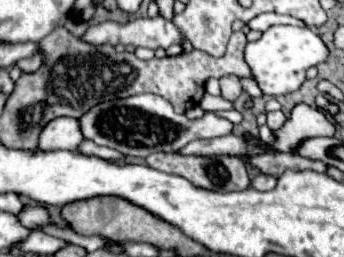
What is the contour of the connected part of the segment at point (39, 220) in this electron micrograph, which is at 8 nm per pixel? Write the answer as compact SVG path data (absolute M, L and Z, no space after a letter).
M26 204L20 214L16 214L18 222L28 230L42 230L46 224L54 224L50 218L50 212L42 204Z

